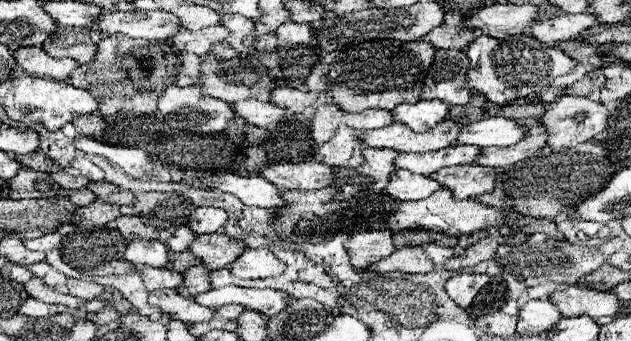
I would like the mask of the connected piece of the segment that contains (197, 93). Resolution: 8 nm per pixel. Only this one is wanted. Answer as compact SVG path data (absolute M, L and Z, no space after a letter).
M169 86L159 96L159 112L165 116L165 120L171 124L171 128L193 132L193 134L213 134L223 132L229 122L235 118L235 112L229 102L223 102L219 98L213 98L205 94L199 86Z

